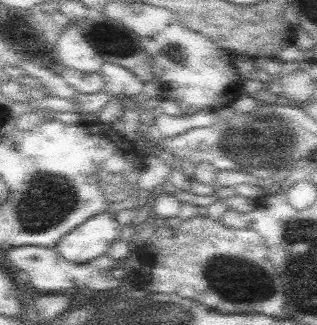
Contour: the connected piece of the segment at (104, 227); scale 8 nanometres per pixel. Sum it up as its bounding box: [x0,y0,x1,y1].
[55,211,123,263]

